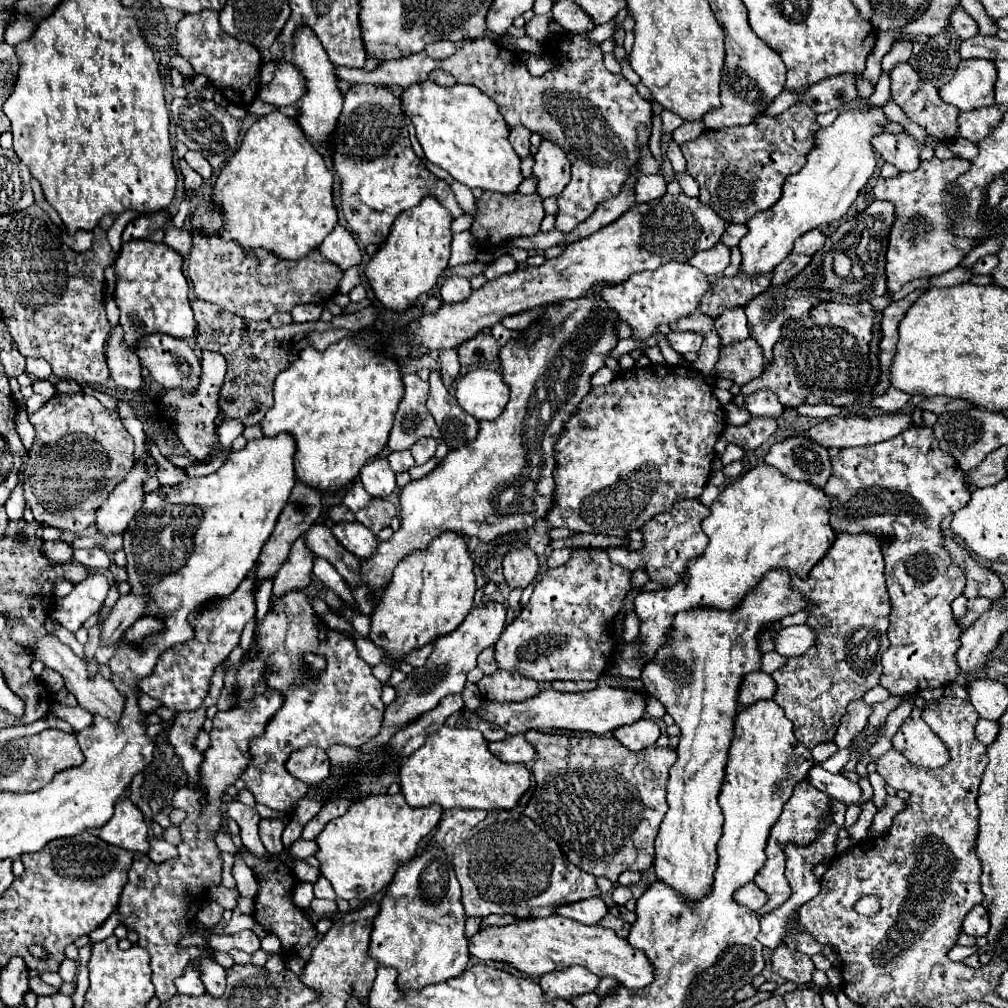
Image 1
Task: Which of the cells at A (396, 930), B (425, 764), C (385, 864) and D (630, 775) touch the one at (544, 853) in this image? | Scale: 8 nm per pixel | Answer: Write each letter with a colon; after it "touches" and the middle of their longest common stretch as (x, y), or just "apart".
A: touches (455, 875)
B: touches (478, 809)
C: touches (440, 817)
D: touches (558, 845)

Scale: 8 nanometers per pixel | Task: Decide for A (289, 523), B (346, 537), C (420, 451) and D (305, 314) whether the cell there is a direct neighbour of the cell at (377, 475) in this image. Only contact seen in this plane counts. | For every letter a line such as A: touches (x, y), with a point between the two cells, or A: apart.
A: apart
B: apart
C: apart
D: apart

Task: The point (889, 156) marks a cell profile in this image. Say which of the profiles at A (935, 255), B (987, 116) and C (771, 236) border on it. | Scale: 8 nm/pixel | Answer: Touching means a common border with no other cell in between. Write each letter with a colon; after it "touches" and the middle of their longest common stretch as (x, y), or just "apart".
A: touches (913, 169)
B: apart
C: touches (871, 139)

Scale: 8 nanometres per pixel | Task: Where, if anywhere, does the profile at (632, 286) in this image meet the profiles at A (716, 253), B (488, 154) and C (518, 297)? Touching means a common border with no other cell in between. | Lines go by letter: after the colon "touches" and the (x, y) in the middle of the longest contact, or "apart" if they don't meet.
A: touches (699, 269)
B: apart
C: touches (648, 270)

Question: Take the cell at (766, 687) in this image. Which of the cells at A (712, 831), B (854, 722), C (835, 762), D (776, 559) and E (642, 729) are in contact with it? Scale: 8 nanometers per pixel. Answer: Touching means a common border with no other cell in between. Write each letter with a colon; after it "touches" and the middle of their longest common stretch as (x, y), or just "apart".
A: touches (741, 681)
B: apart
C: apart
D: apart
E: apart

